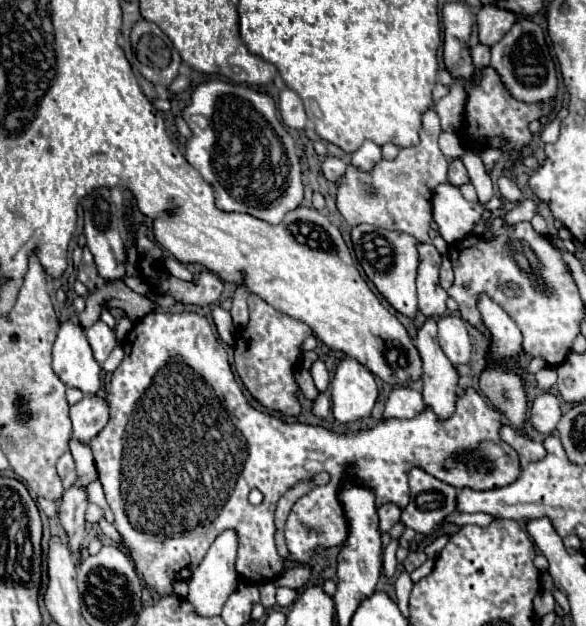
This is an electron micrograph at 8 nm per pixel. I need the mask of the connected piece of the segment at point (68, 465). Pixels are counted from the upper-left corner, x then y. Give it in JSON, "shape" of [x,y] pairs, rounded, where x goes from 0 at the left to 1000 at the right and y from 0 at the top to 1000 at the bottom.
{"shape":[[[109,722],[99,735],[99,760],[106,764],[106,776],[119,780],[123,770],[130,767],[130,751],[126,751],[126,735],[119,722]]]}

